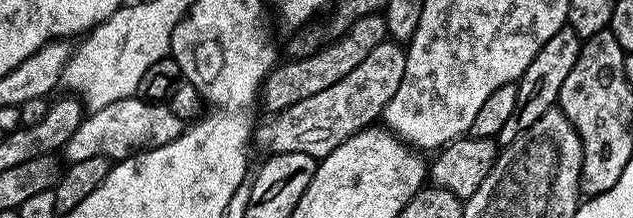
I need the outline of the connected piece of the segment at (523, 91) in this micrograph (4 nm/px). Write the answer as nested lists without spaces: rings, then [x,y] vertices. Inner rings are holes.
[[[565,26],[558,30],[558,34],[554,34],[554,38],[550,38],[550,42],[546,42],[546,46],[542,46],[542,50],[538,50],[534,62],[526,66],[516,84],[518,102],[514,102],[514,114],[510,114],[506,126],[502,126],[499,134],[501,141],[507,142],[518,138],[527,128],[534,126],[534,122],[538,122],[542,114],[553,111],[560,98],[562,82],[566,82],[566,74],[570,74],[570,70],[574,70],[574,62],[578,62],[581,43],[581,37],[576,35],[576,31]]]

